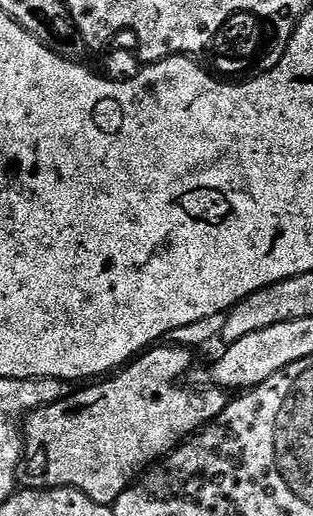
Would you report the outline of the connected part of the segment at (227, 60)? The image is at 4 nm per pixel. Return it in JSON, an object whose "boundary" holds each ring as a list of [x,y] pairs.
{"boundary":[[[258,17],[230,19],[201,53],[202,62],[208,71],[219,77],[230,77],[235,81],[259,79],[272,71],[285,57],[289,31],[283,27],[286,26],[280,25],[274,19]]]}

